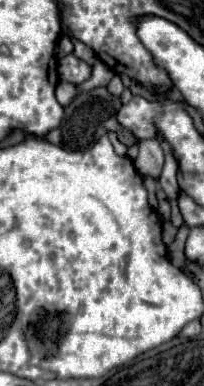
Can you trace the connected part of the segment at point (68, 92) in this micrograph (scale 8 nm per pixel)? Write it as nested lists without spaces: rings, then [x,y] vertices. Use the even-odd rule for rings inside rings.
[[[59,82],[57,84],[57,90],[55,90],[55,96],[57,96],[57,102],[59,104],[63,104],[63,106],[67,106],[69,102],[71,102],[71,98],[75,96],[75,86],[73,84],[69,84],[69,82]]]

